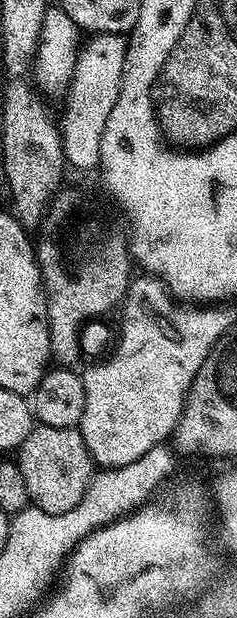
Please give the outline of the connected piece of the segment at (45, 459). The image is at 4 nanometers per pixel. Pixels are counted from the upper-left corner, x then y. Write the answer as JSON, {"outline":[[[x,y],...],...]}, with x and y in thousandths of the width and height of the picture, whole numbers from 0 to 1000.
{"outline":[[[135,689],[122,707],[72,727],[89,772],[105,772],[118,809],[190,830],[274,830],[333,814],[392,767],[392,744],[333,696]]]}

